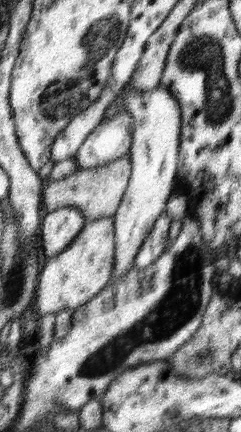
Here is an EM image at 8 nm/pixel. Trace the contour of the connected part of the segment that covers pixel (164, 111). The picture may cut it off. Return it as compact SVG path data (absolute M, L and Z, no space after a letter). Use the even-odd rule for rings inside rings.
M161 85L151 91L131 92L126 98L125 112L134 119L131 173L128 186L113 216L115 253L108 285L118 282L133 268L133 260L144 239L173 193L178 164L181 114L173 93Z

